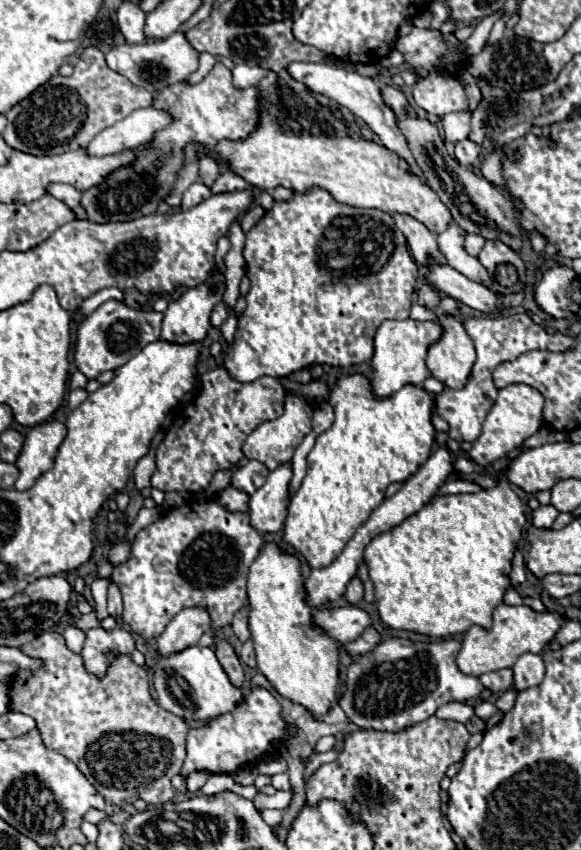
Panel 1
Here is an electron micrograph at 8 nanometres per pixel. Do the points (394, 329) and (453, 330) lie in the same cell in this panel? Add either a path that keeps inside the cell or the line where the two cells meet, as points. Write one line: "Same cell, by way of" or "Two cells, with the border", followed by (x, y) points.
Two cells, with the border (431, 377), (431, 372), (426, 364), (426, 356), (430, 346), (440, 340), (443, 332), (443, 328), (435, 321)

